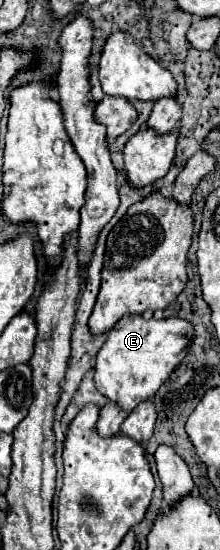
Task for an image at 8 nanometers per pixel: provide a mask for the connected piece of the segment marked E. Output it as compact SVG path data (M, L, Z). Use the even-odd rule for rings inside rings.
M126 314L124 318L116 322L116 326L108 332L104 346L100 348L96 356L96 366L94 366L96 390L110 400L100 410L100 418L96 424L96 430L102 438L120 434L120 424L126 420L126 416L140 402L156 394L156 390L164 384L164 380L168 380L172 370L184 358L186 348L190 346L190 338L192 338L192 324L180 318L144 320L138 314ZM172 358L174 358L174 364L172 364Z

